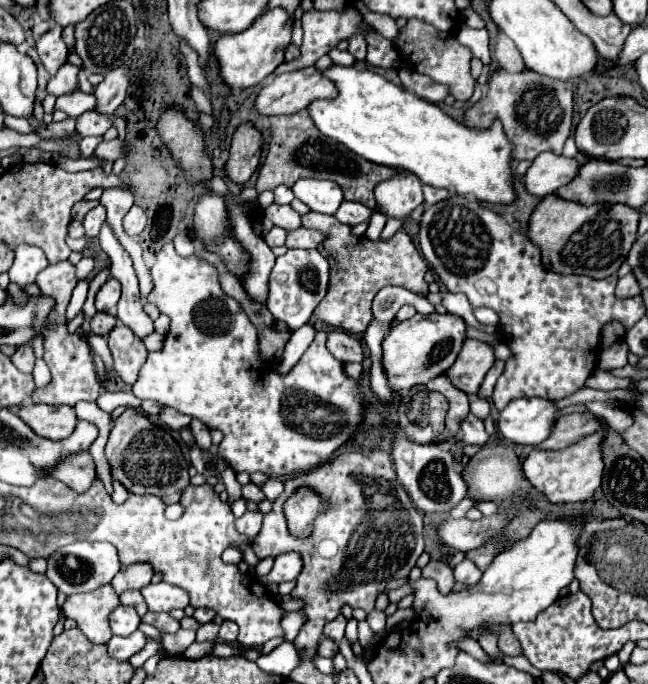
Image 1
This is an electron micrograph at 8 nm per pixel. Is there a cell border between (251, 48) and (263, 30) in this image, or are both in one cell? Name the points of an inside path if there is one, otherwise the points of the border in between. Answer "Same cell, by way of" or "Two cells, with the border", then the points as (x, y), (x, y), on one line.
Same cell, by way of (262, 41)

